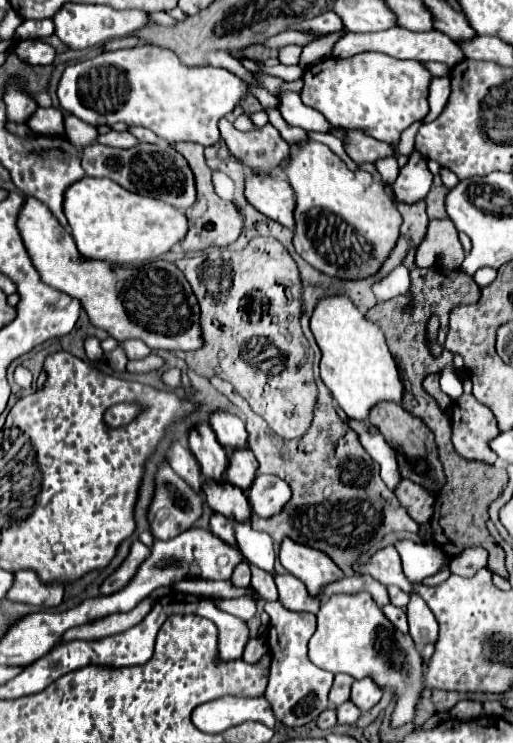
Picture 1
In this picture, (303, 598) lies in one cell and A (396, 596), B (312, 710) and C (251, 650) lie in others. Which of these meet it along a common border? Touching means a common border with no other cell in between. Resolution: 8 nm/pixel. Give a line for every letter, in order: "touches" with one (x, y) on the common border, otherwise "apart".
A: apart
B: touches (295, 609)
C: apart

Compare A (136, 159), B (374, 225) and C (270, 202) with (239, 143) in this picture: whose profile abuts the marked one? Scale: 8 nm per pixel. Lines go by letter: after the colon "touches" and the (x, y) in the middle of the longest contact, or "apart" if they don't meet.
A: apart
B: touches (288, 159)
C: touches (264, 174)

